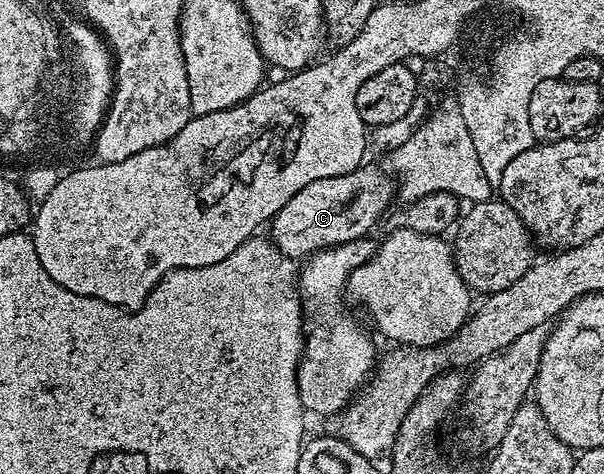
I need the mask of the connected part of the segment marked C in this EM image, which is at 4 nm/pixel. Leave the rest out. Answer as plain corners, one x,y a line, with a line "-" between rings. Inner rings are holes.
367,169
305,184
305,188
293,195
269,223
269,237
275,247
287,258
303,260
316,250
355,244
358,238
365,237
386,212
391,194
393,198
392,179
390,182
381,171

